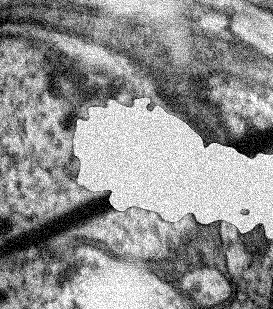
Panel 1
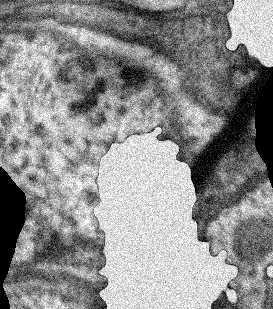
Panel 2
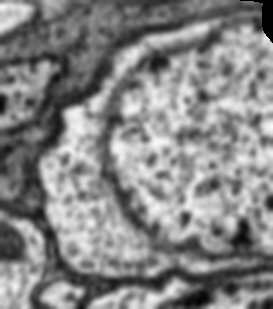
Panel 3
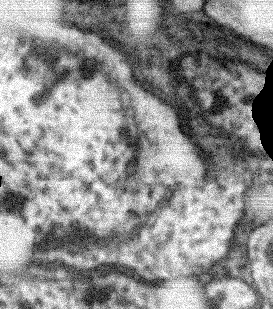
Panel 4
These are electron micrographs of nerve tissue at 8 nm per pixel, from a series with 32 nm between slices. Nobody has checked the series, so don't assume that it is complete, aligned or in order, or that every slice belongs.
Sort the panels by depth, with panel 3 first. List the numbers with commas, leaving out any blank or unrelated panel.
3, 2, 4, 1

